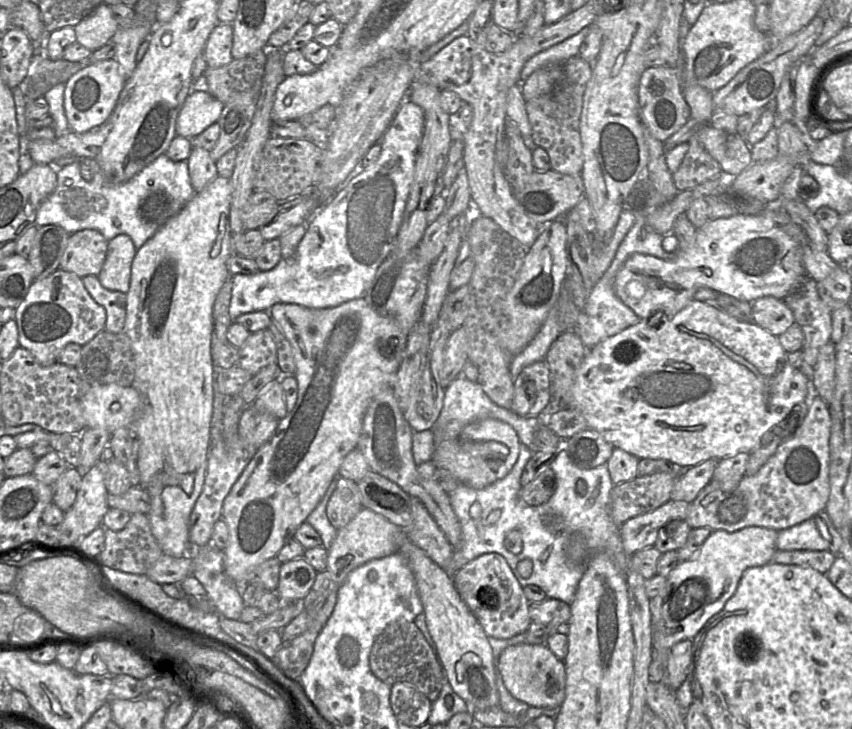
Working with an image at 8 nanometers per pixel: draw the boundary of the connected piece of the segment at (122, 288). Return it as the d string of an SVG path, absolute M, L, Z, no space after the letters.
M120 234L108 242L105 262L99 273L101 285L112 291L127 293L136 248L128 235Z

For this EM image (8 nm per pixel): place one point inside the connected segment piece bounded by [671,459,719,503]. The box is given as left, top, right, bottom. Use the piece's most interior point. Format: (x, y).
(692, 481)

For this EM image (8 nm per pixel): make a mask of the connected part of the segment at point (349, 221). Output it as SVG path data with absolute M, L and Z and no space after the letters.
M405 97L381 140L377 161L358 176L349 178L331 198L324 203L306 224L306 233L294 256L285 258L270 271L252 275L231 276L232 297L229 315L234 321L242 314L269 311L277 303L290 303L310 309L325 309L364 297L379 267L395 248L396 238L403 220L410 190L414 181L417 149L424 129L422 108Z

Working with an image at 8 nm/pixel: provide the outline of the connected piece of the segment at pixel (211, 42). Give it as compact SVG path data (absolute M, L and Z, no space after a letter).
M219 23L211 32L203 50L208 68L220 68L232 60L233 46L232 24Z

